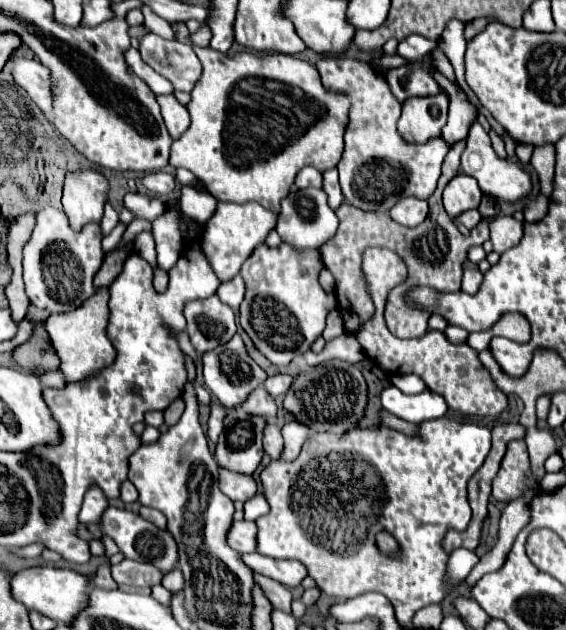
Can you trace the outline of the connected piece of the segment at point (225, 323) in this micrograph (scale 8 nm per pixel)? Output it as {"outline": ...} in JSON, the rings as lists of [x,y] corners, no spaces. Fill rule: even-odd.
{"outline":[[[217,294],[205,300],[187,302],[183,314],[187,320],[189,340],[199,354],[227,342],[237,330],[235,312],[223,304]]]}

